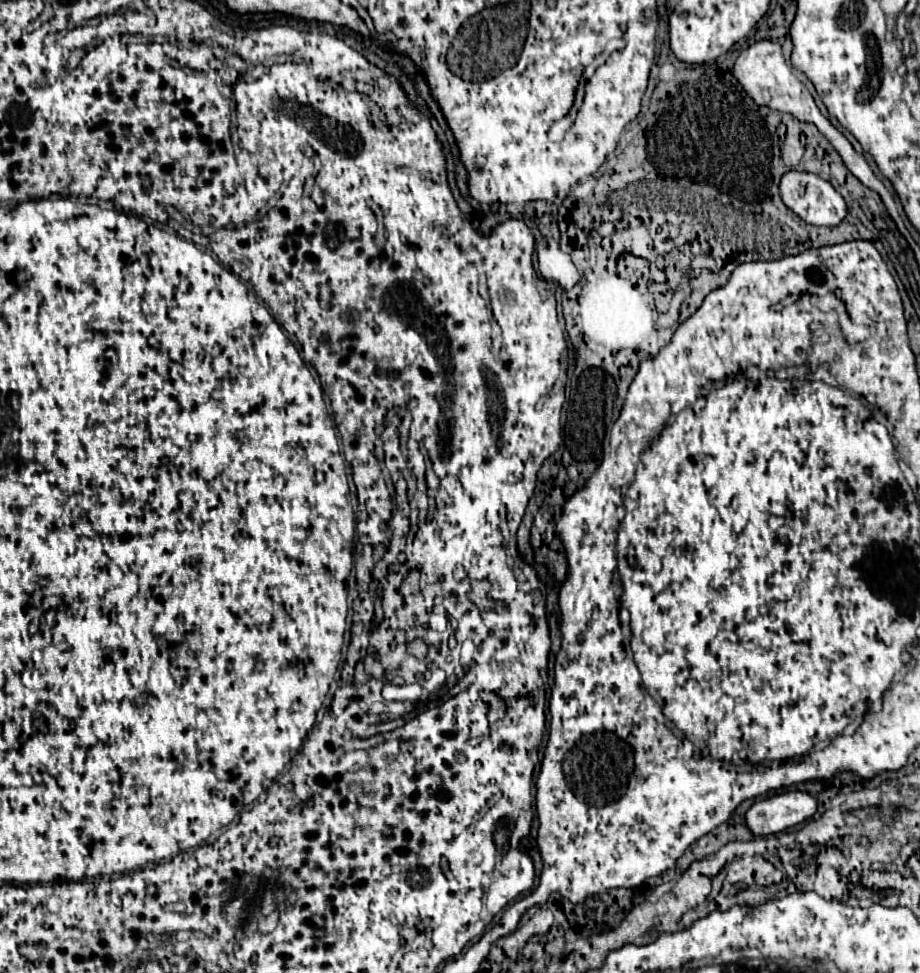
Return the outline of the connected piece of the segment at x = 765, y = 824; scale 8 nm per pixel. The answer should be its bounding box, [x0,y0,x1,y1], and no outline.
[745,792,817,836]

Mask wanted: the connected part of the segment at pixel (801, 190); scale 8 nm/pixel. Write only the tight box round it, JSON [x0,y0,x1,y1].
[779,170,847,226]

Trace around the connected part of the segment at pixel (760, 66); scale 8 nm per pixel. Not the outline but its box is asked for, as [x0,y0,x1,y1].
[733,40,897,212]

